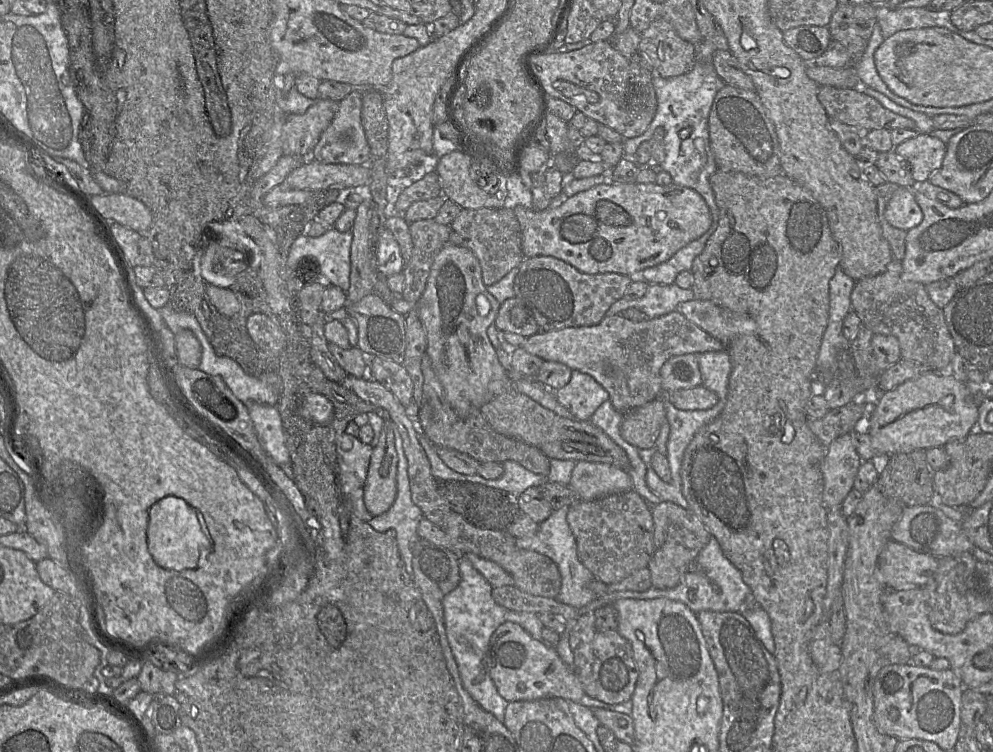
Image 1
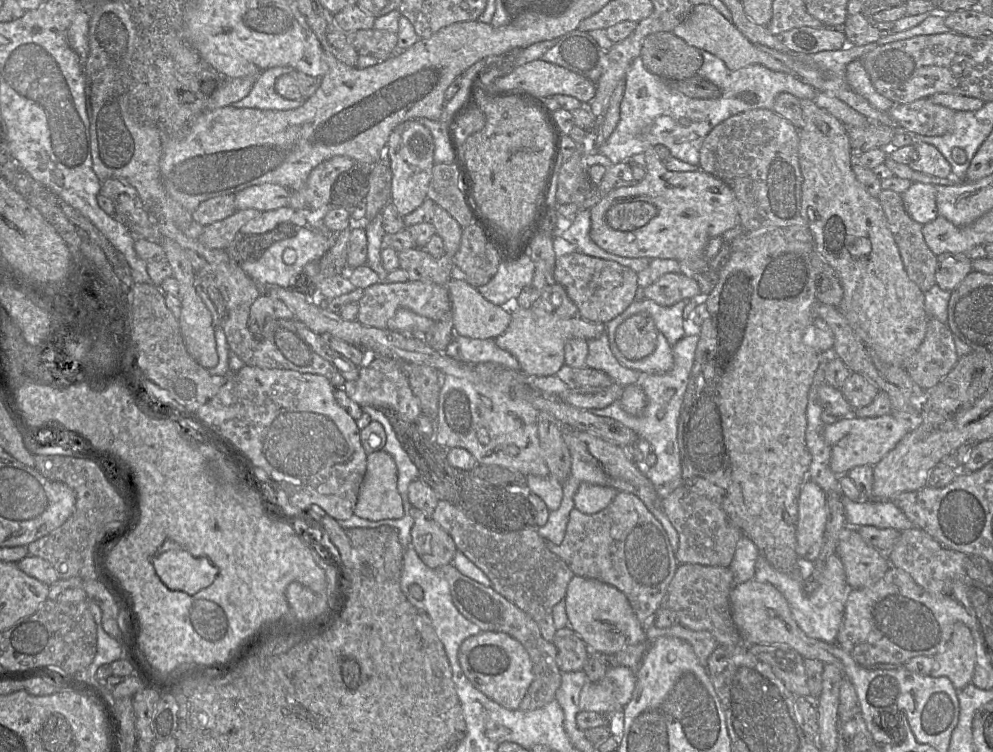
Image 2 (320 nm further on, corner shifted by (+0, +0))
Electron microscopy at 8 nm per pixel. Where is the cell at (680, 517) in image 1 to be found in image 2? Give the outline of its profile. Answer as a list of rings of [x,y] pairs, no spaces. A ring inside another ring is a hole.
[[[681,485],[661,499],[661,505],[679,535],[679,547],[676,552],[679,564],[698,563],[729,567],[743,533],[732,524],[718,502]]]

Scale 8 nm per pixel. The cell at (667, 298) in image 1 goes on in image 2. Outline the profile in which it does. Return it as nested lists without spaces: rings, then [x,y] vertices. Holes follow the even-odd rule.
[[[644,298],[642,300],[634,300],[630,306],[620,315],[605,324],[606,332],[610,349],[620,364],[624,366],[624,360],[632,363],[639,363],[638,361],[631,361],[627,359],[617,347],[615,342],[615,334],[619,325],[637,313],[649,314],[656,328],[663,333],[671,346],[674,346],[680,339],[685,336],[683,311],[688,300],[682,300],[672,306],[661,306],[651,299]]]

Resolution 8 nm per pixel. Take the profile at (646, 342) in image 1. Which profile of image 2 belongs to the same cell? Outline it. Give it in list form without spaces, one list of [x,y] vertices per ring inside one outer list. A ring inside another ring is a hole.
[[[518,308],[512,311],[508,328],[495,342],[500,349],[509,352],[518,360],[521,372],[527,378],[533,378],[563,373],[564,348],[569,339],[582,338],[589,341],[598,338],[604,331],[605,324],[587,321],[579,315],[561,318],[542,310]]]

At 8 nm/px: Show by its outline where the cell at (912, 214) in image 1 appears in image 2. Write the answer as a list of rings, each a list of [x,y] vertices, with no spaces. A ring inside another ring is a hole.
[[[914,182],[900,195],[907,214],[915,222],[924,226],[939,216],[934,185]]]

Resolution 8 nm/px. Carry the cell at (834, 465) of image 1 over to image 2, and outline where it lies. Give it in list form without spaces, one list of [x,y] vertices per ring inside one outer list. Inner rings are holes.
[[[808,479],[801,490],[796,526],[796,551],[801,559],[815,561],[824,542],[828,494]]]

